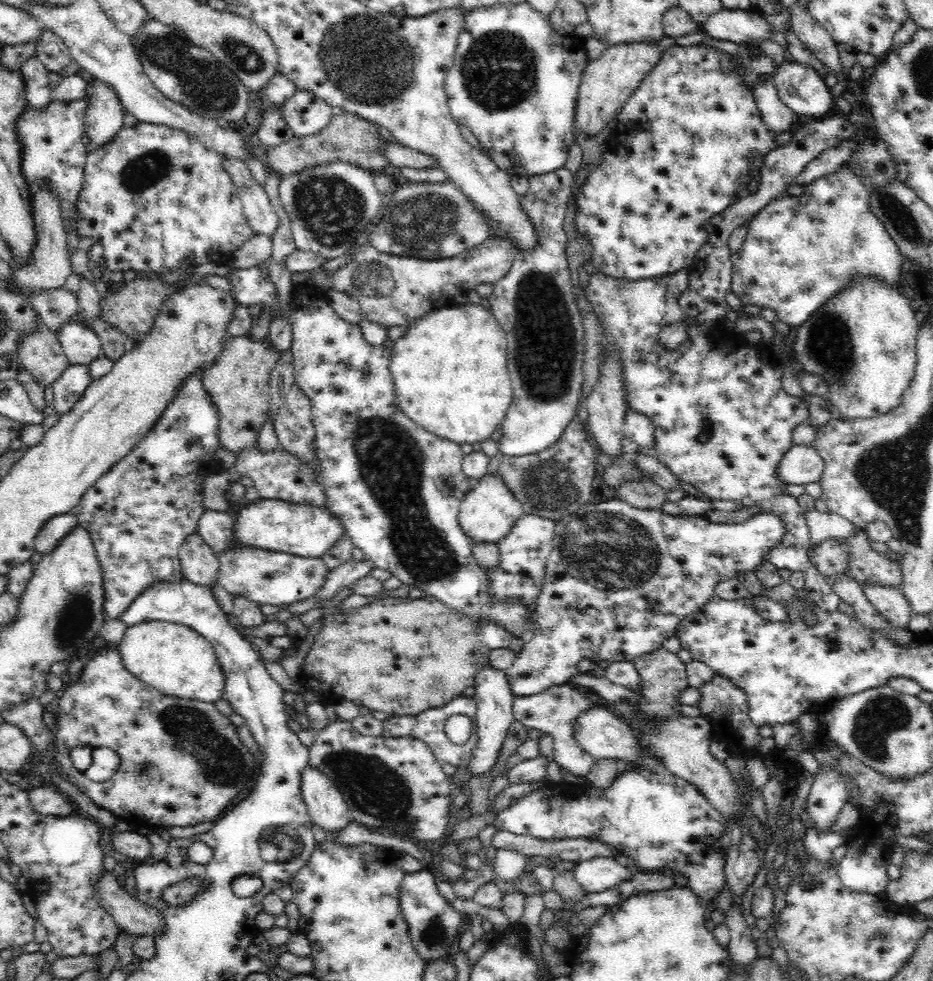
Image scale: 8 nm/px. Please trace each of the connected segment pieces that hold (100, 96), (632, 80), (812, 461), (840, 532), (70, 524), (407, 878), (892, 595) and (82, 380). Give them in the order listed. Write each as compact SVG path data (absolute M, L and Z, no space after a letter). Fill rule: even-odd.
M96 78L86 83L84 97L86 97L85 134L90 138L92 147L104 146L123 127L122 116L125 108L117 92Z
M644 38L642 42L618 42L606 46L597 58L589 59L578 90L574 121L576 136L585 134L592 137L601 132L607 122L613 121L619 108L622 108L624 102L656 66L663 52L657 39Z
M794 445L786 451L778 467L778 476L785 484L818 483L824 472L824 460L810 445Z
M817 509L805 512L806 522L810 529L810 546L820 544L826 538L850 538L858 528L836 512L820 512Z
M72 513L56 514L56 516L50 518L42 528L40 532L36 534L33 543L34 551L44 555L56 548L56 544L72 530L76 528L79 522L75 515Z
M426 870L406 872L400 885L400 906L408 923L410 941L424 962L448 956L450 947L462 926L465 917L454 911L444 897L440 896L432 873Z
M864 585L863 591L867 599L876 607L876 610L892 626L899 629L908 628L913 614L902 592L898 589L892 589L892 587L884 589L884 587L874 585Z
M70 365L53 384L53 410L59 416L65 415L85 393L92 382L88 365Z

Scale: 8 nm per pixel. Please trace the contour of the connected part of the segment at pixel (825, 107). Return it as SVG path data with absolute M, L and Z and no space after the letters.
M784 62L773 74L777 95L795 115L822 117L834 105L834 86L811 67Z

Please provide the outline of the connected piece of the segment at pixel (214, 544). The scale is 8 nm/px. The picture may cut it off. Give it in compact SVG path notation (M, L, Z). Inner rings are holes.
M205 510L196 531L218 555L226 550L233 538L234 529L234 518L226 511Z

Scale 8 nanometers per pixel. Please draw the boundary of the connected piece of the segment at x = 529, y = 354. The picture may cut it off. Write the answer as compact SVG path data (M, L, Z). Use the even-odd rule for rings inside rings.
M563 166L536 178L529 178L530 189L526 196L520 197L520 207L536 229L538 246L532 252L517 253L508 274L492 284L492 292L487 296L491 313L506 334L507 364L514 386L514 400L501 422L502 437L497 441L499 452L506 457L535 454L552 446L576 414L578 406L582 386L585 331L579 308L576 306L575 290L570 283L570 269L565 254L567 238L562 229L574 177L570 169Z

